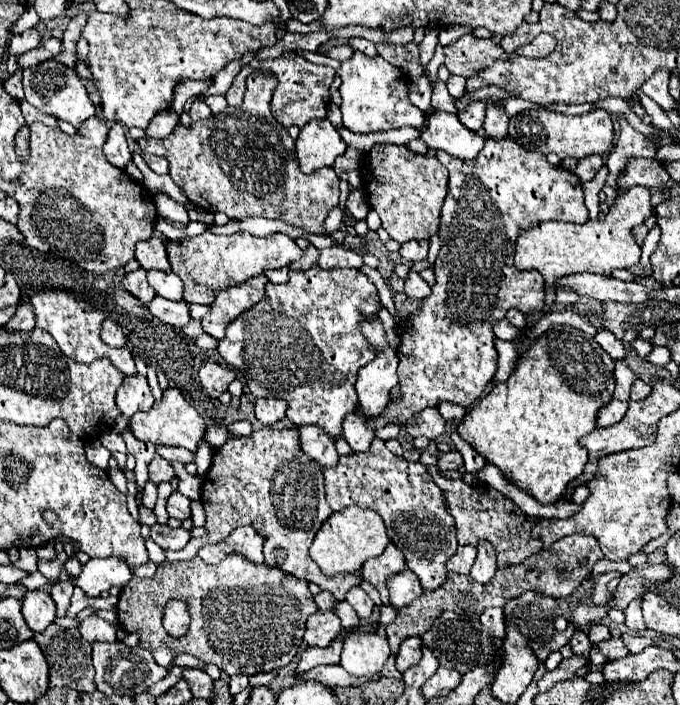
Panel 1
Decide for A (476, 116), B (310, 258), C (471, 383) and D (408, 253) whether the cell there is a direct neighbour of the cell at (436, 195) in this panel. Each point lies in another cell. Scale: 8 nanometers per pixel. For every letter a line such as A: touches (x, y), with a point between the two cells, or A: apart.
A: apart
B: apart
C: touches (447, 190)
D: touches (416, 239)

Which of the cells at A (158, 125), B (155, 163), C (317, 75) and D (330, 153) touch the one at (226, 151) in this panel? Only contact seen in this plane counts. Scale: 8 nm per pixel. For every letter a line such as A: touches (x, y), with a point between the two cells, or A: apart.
A: touches (163, 137)
B: touches (161, 156)
C: touches (270, 96)
D: touches (301, 167)

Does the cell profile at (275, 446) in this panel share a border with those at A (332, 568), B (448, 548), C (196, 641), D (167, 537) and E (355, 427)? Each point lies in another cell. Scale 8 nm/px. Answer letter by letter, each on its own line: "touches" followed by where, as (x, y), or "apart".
A: touches (316, 562)
B: touches (324, 492)
C: touches (286, 572)
D: touches (180, 549)
E: apart

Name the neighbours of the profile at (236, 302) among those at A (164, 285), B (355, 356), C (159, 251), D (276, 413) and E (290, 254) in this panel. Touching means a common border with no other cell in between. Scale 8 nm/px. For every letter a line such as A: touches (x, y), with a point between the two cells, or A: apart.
A: apart
B: touches (243, 312)
C: apart
D: apart
E: touches (234, 285)

